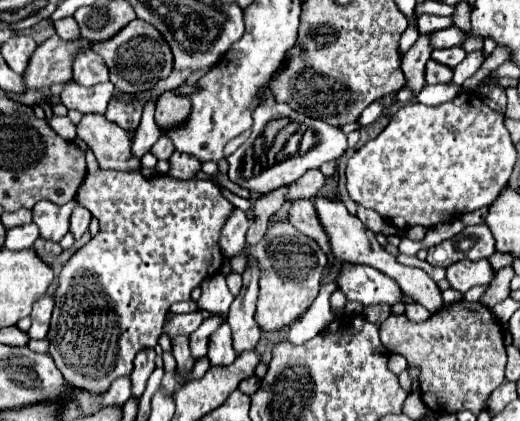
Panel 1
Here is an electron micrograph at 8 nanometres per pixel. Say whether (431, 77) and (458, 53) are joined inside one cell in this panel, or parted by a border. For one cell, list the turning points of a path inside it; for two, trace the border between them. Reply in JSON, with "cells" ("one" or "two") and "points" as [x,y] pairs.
{"cells":"two","points":[[431,59],[435,60],[437,63],[444,64],[444,66],[449,66],[453,69]]}

